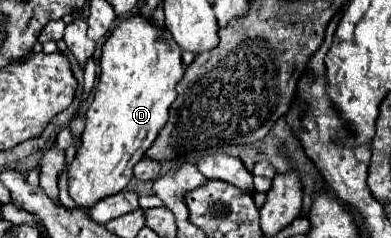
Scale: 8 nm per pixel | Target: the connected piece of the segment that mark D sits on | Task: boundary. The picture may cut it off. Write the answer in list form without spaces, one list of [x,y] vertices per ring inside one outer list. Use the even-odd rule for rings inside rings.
[[[140,16],[122,20],[106,40],[100,56],[100,74],[94,88],[94,98],[84,114],[86,126],[82,142],[68,166],[68,194],[78,208],[88,210],[98,200],[122,192],[134,178],[134,164],[144,158],[144,152],[152,146],[152,142],[164,128],[168,120],[168,108],[176,100],[176,84],[184,76],[180,52],[182,50],[176,46],[176,42],[166,38],[164,30],[158,30],[150,20],[144,20]]]

